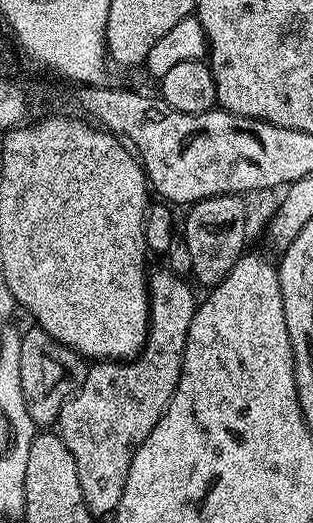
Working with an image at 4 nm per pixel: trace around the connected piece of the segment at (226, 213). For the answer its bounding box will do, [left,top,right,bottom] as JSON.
[181,195,247,287]

